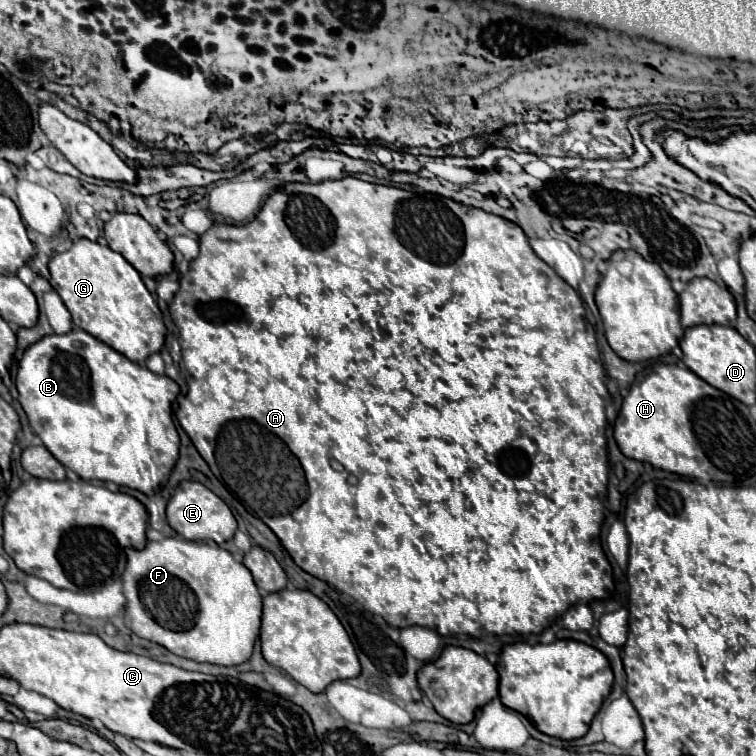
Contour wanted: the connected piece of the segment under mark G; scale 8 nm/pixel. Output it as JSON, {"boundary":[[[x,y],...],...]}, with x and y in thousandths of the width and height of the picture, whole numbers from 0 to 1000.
{"boundary":[[[102,316],[94,329],[83,335],[73,335],[65,345],[67,358],[67,377],[83,396],[86,406],[91,409],[97,419],[97,430],[104,435],[112,435],[131,451],[139,451],[144,459],[155,462],[160,470],[171,472],[173,478],[192,480],[192,475],[200,467],[213,464],[218,454],[218,430],[216,418],[204,392],[196,385],[187,364],[152,332],[147,332],[142,324],[131,324],[118,316]]]}

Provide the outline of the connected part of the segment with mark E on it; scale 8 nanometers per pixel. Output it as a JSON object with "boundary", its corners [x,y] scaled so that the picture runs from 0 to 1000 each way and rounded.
{"boundary":[[[239,636],[231,655],[221,665],[221,689],[224,694],[242,708],[250,716],[266,716],[266,713],[282,713],[284,718],[303,716],[308,705],[313,702],[313,689],[303,671],[271,642],[261,636]]]}

